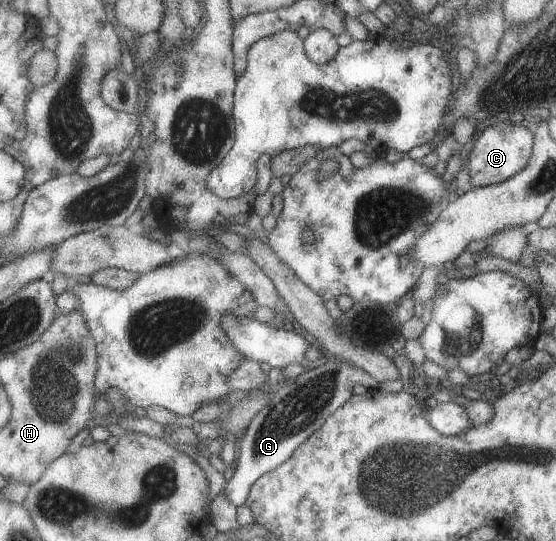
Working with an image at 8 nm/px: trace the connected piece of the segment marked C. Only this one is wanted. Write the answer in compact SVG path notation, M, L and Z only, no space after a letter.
M521 121L515 124L495 123L483 129L483 132L479 133L479 137L474 141L466 160L467 165L464 166L469 171L471 187L497 184L521 171L531 157L533 136L533 128L525 123L521 125Z

